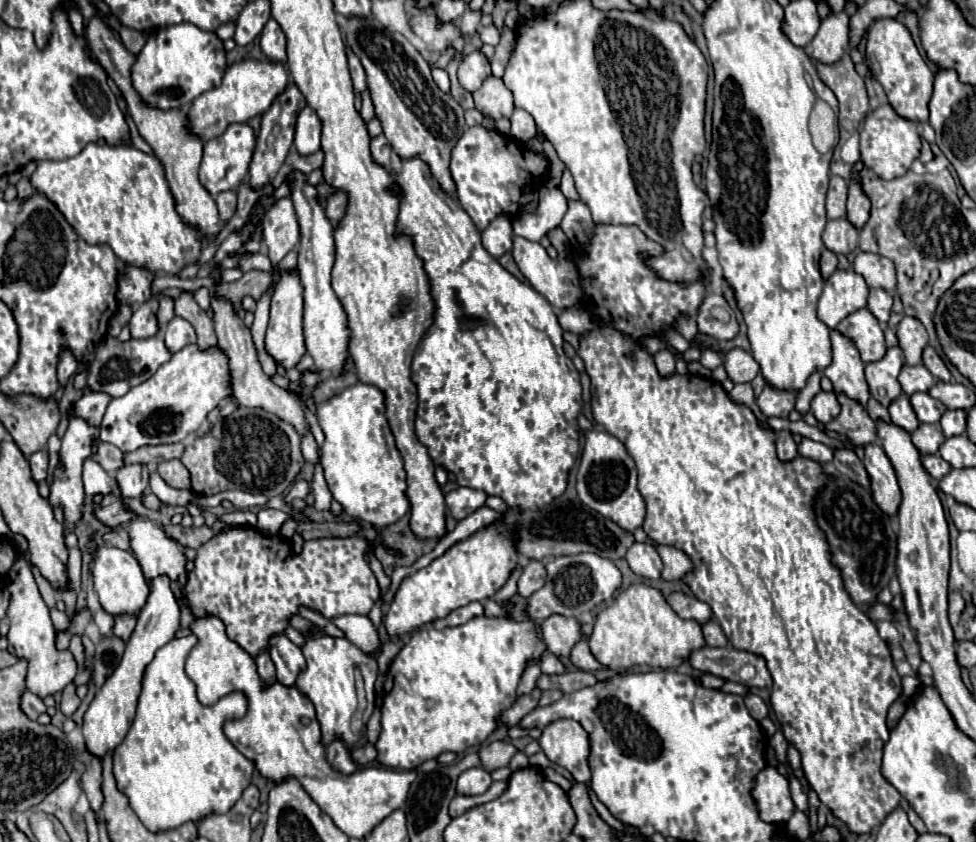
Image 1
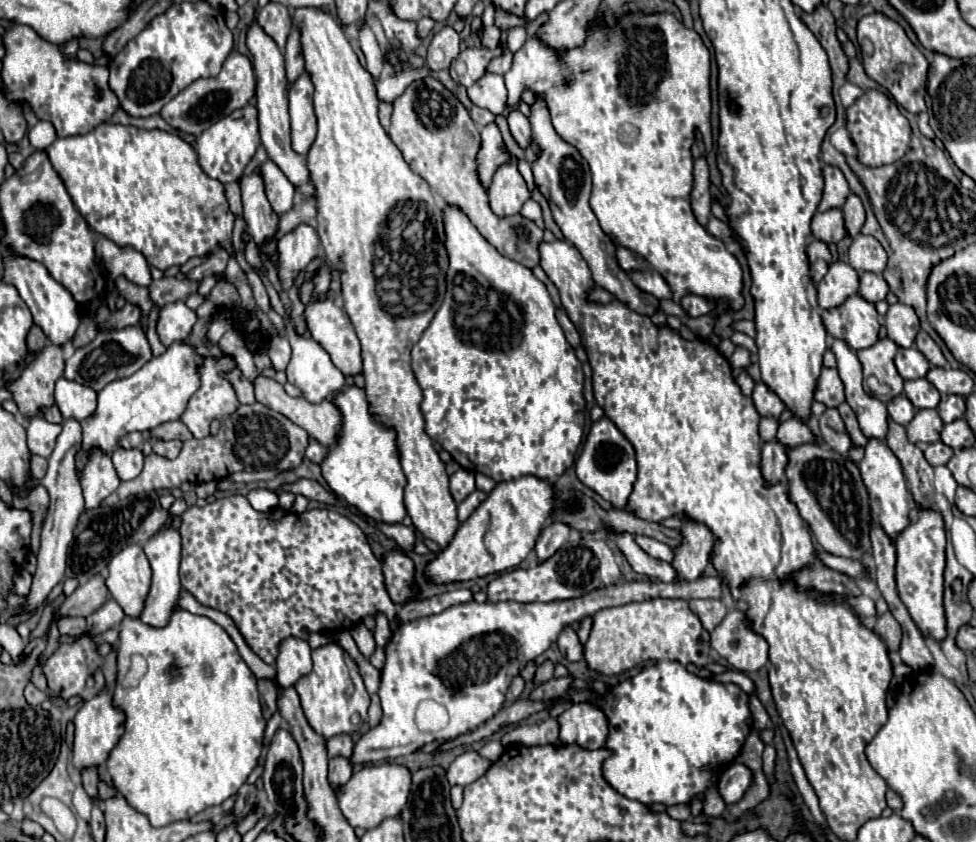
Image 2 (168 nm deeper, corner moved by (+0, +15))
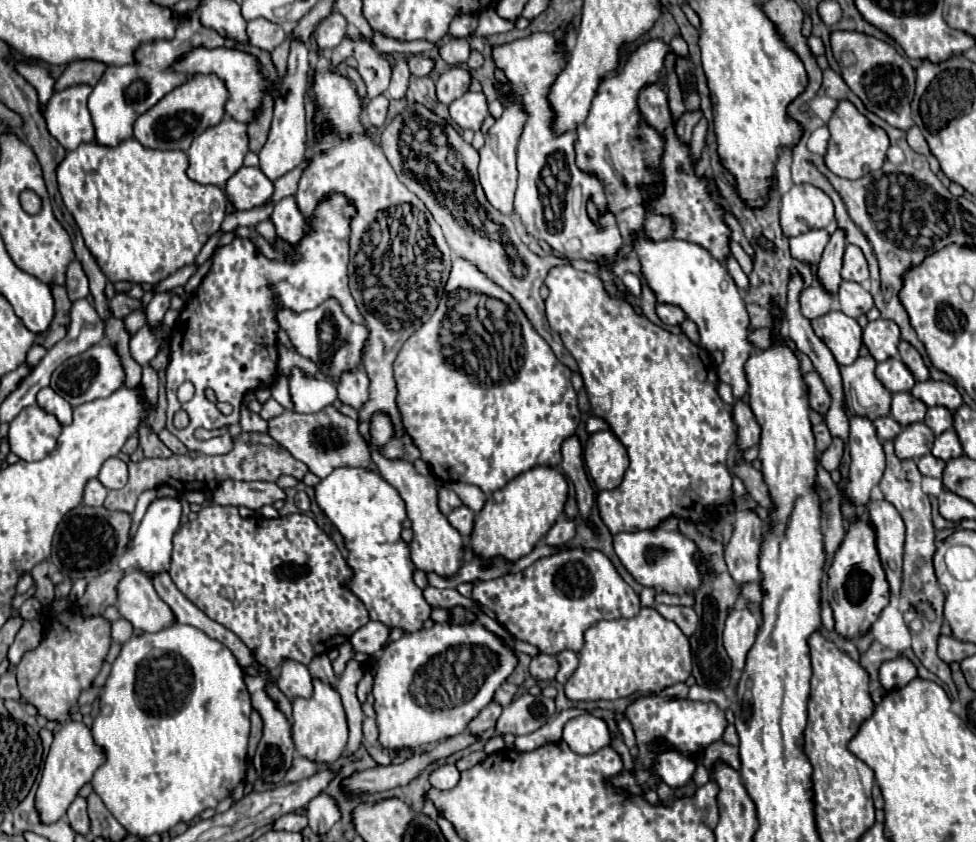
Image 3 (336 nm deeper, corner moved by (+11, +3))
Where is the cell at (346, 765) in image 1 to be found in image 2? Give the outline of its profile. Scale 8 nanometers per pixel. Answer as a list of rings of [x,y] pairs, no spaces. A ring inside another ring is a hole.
[[[335,757],[329,759],[329,785],[333,791],[337,791],[337,785],[345,785],[349,777],[353,775],[351,763],[345,757]]]

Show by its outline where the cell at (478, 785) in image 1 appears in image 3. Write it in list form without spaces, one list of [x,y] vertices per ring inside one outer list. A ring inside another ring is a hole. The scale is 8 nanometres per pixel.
[[[442,765],[438,767],[438,771],[434,771],[430,775],[430,781],[436,783],[438,781],[438,791],[446,791],[458,785],[460,781],[460,771],[456,769],[456,765]]]

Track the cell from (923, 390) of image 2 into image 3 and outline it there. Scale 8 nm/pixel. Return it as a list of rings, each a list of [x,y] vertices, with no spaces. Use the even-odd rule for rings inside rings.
[[[894,393],[892,395],[892,411],[890,415],[902,425],[910,425],[910,423],[918,423],[924,421],[926,415],[926,405],[922,401],[918,401],[912,393]]]

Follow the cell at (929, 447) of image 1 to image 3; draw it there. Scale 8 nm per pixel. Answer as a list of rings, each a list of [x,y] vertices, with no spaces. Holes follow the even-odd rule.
[[[924,423],[906,425],[900,435],[894,439],[896,457],[900,459],[920,459],[930,453],[930,445],[934,443],[934,433]]]

